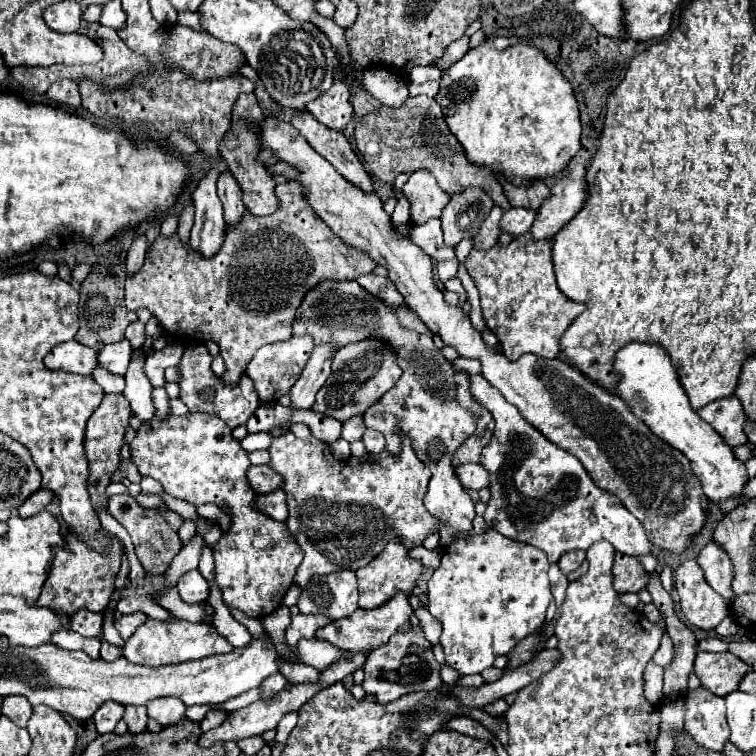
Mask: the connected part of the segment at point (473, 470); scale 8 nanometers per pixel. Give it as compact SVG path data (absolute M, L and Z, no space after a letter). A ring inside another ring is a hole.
M479 464L459 466L457 476L459 476L459 480L465 488L471 488L471 490L477 490L477 492L489 486L489 472Z

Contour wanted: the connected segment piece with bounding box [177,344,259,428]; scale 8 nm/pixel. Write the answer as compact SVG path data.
M197 344L193 348L185 348L181 362L177 364L181 376L179 376L179 398L187 404L189 412L211 412L225 420L227 426L237 428L249 420L249 416L257 410L259 398L253 388L253 380L249 376L241 378L237 386L225 386L211 370L211 354L205 348L205 344Z

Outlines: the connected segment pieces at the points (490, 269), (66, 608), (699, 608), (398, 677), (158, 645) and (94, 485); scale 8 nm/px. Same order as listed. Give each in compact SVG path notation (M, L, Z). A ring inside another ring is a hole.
M525 232L509 246L495 244L489 250L473 248L469 252L469 276L479 288L485 324L499 338L503 354L511 362L523 354L549 360L557 358L563 332L585 310L583 304L565 298L557 288L551 248L551 238L533 240L533 236Z
M69 532L65 536L65 548L59 548L55 552L55 560L53 560L49 578L35 604L43 606L43 608L51 608L63 616L73 616L81 608L87 608L91 612L103 612L115 590L113 584L115 584L119 566L121 566L119 538L113 540L111 554L101 558L95 550L89 550L89 546L85 546L77 536L73 536Z
M685 560L675 570L675 588L681 598L681 610L693 626L713 630L725 616L729 616L725 598L705 582L705 574L701 574L695 560Z
M409 628L405 632L395 632L391 640L377 648L373 654L367 656L365 666L365 682L363 690L375 698L379 704L393 702L405 694L421 692L421 690L435 690L443 684L441 680L441 664L435 660L431 642L425 638L421 628Z
M147 618L147 622L143 622L135 630L135 634L125 642L123 656L133 664L159 668L159 666L181 664L181 662L189 662L189 660L201 660L201 658L207 658L213 654L227 654L233 650L235 650L233 644L229 644L227 638L221 636L213 624L191 624L185 620L159 622L159 620Z
M107 394L103 398L101 406L93 412L93 416L87 422L87 430L85 430L85 456L87 456L87 462L89 462L87 488L89 488L91 502L95 506L97 504L107 504L105 488L111 484L111 474L119 466L119 452L121 452L121 446L123 446L125 428L129 426L129 418L131 418L131 406L125 400L125 396L123 394Z

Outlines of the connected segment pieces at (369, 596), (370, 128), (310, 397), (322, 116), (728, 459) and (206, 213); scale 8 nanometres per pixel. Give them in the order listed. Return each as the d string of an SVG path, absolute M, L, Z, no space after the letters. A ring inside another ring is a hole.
M389 542L389 546L385 546L383 554L379 554L369 566L357 570L357 584L359 584L359 608L371 610L371 608L379 608L381 604L389 602L397 592L405 592L411 594L413 588L417 586L417 580L423 572L423 564L419 560L409 558L405 546L401 546L401 542Z
M409 96L397 108L381 106L369 112L357 124L355 138L357 150L365 158L369 172L375 174L375 178L381 182L393 182L399 174L413 174L415 170L425 168L431 170L431 174L437 178L439 186L445 188L447 194L461 192L467 186L479 186L487 190L493 202L499 204L503 210L509 208L509 202L503 194L501 184L497 182L497 176L491 170L475 166L467 160L463 146L449 132L443 110L433 98Z
M317 348L313 350L301 378L295 382L295 386L289 392L293 410L311 408L311 404L315 402L317 390L325 384L331 372L331 358L333 354L329 354L329 350L317 350Z
M335 82L325 94L311 100L307 104L307 110L315 116L315 120L325 124L327 128L343 130L353 116L351 96L353 94L343 82Z
M633 342L617 352L615 370L621 374L617 396L627 402L633 414L641 418L655 436L687 456L691 470L703 486L705 496L715 504L731 498L737 498L739 504L747 502L747 498L743 498L745 484L749 482L745 462L737 460L733 448L727 446L725 440L691 408L689 398L681 388L677 372L673 370L665 350L661 350L661 346Z
M209 170L193 192L195 224L191 228L191 246L205 258L213 258L225 240L223 206L217 196L217 170Z

